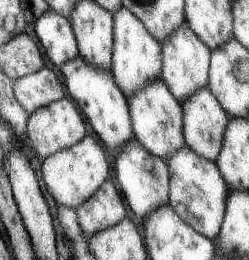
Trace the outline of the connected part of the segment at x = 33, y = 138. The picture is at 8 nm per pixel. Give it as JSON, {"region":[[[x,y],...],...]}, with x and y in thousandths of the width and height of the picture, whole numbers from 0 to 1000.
{"region":[[[261,369],[133,431],[112,458],[112,550],[165,615],[297,562],[341,512],[325,435]]]}

